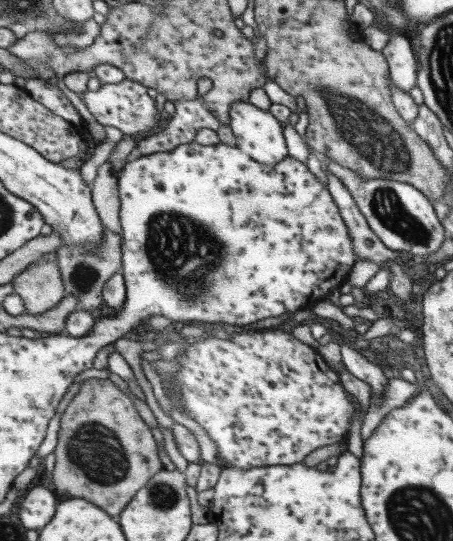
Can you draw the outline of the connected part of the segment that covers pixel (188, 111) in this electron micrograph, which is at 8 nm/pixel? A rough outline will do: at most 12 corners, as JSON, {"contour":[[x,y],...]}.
{"contour":[[201,77],[198,99],[176,103],[165,128],[140,139],[138,155],[173,151],[195,142],[203,128],[222,121],[203,96],[212,88]]}

